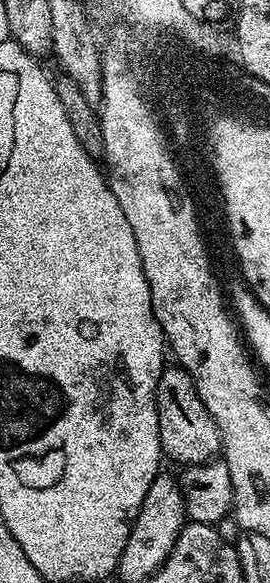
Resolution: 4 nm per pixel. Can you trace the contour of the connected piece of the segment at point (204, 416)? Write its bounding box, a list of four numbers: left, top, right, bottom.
[156,364,222,465]

